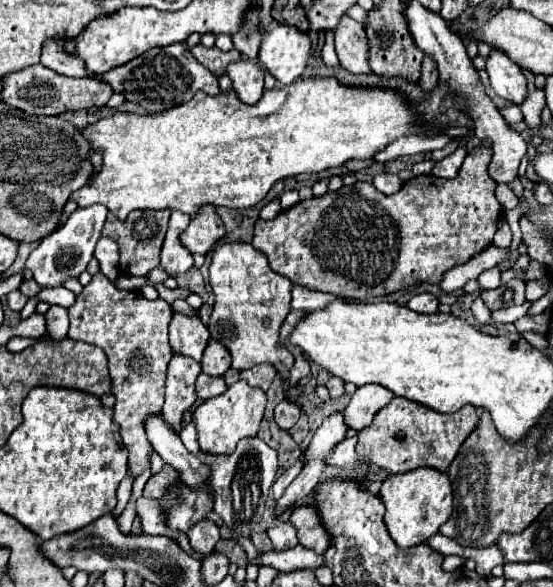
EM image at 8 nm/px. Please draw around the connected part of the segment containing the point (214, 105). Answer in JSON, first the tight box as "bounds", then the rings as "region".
{"bounds":[69,77,445,221],"region":[[[305,77],[279,89],[265,89],[255,105],[243,103],[233,89],[213,97],[197,91],[189,103],[159,113],[139,115],[133,111],[117,111],[87,125],[83,137],[91,153],[101,151],[103,163],[97,177],[93,171],[89,181],[73,191],[69,199],[79,207],[101,203],[121,221],[135,210],[169,209],[195,215],[205,203],[241,209],[259,203],[279,179],[301,173],[321,173],[329,167],[341,167],[349,159],[371,159],[399,137],[433,137],[439,135],[441,129],[445,127],[423,121],[403,91],[393,87],[349,87],[337,77]]]}

